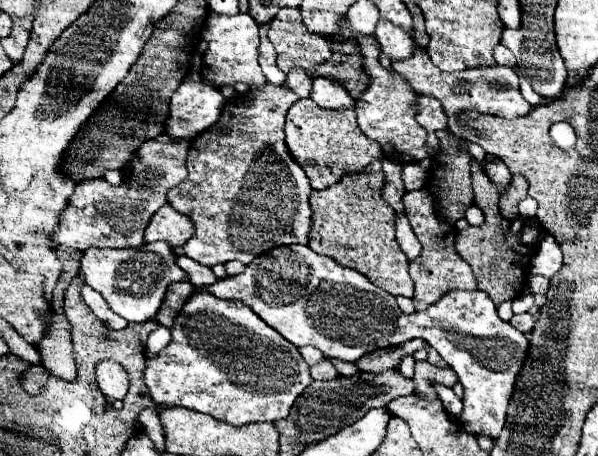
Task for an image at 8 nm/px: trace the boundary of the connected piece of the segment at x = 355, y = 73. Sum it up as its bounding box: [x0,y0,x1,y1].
[316,39,368,99]

